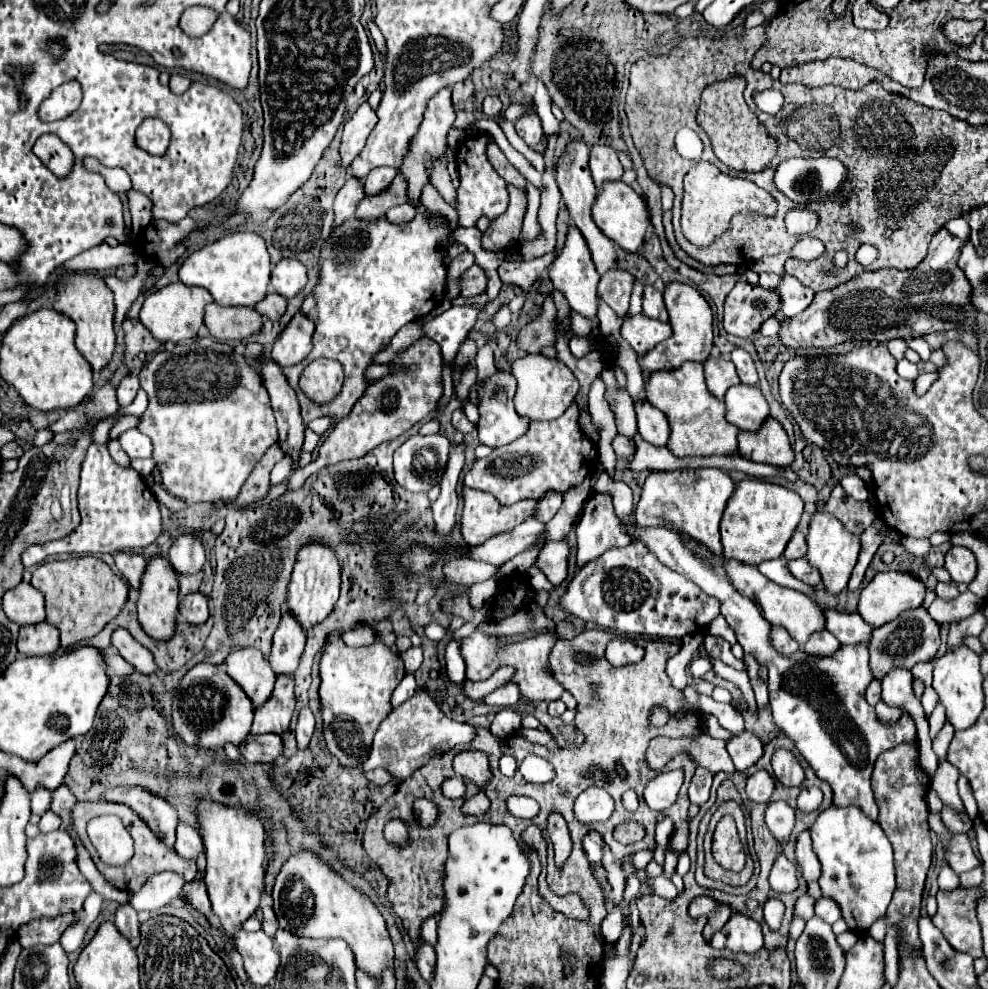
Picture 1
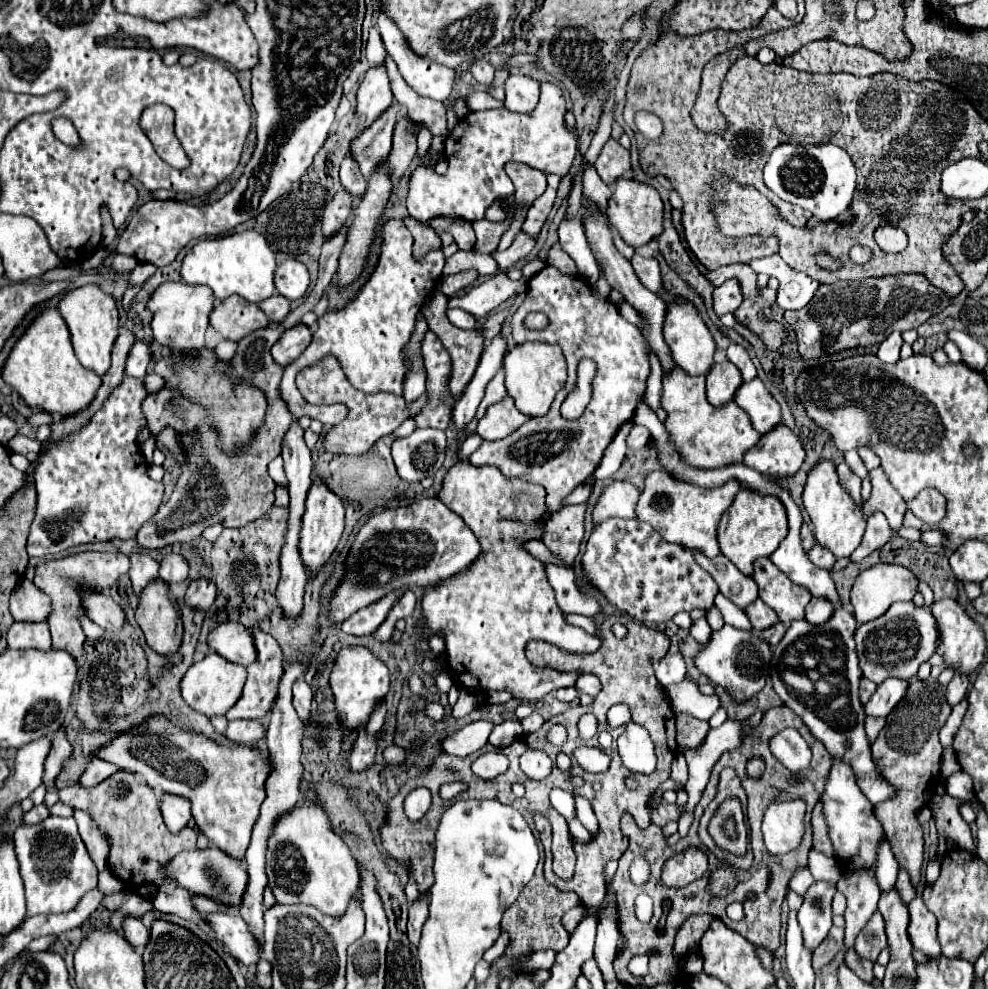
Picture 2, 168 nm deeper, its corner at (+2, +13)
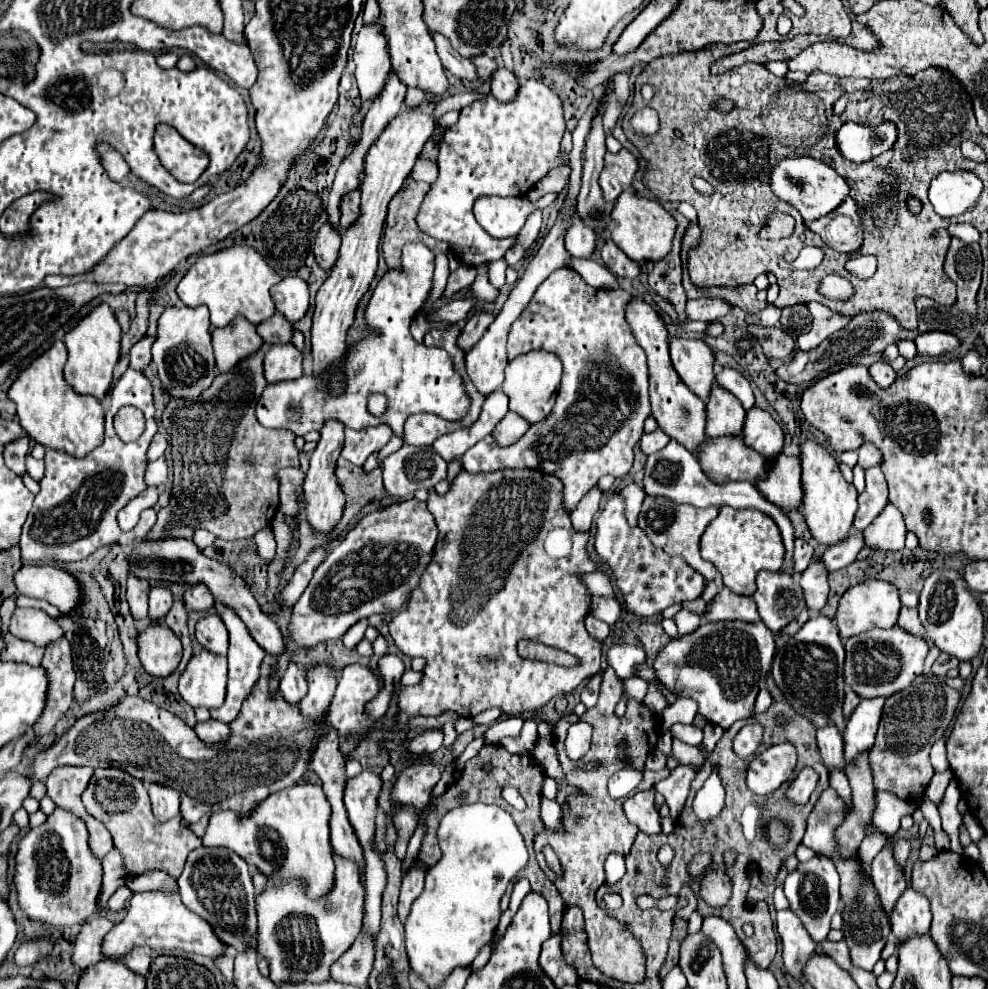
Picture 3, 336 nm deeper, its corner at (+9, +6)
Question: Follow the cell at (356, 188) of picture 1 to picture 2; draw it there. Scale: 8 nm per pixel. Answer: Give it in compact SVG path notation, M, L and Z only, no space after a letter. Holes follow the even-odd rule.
M338 191L338 195L328 203L322 217L322 233L324 237L334 237L350 219L352 215L352 197L346 191Z

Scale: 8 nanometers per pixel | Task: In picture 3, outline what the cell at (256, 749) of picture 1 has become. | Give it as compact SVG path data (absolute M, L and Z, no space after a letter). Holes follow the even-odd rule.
M215 720L197 724L195 732L207 744L221 744L221 742L227 742L227 738L231 736L231 728L223 722L215 722Z

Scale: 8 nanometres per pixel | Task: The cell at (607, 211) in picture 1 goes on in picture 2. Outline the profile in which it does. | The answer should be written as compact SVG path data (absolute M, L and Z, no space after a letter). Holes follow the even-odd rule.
M620 177L616 181L606 215L608 215L610 225L618 231L618 235L634 249L650 243L664 231L664 203L662 203L658 191L652 185L640 183L636 179Z

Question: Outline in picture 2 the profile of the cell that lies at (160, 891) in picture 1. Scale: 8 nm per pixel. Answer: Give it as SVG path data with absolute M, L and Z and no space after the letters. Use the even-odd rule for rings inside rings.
M218 847L182 851L168 863L168 873L176 877L180 887L188 889L194 895L206 895L234 909L242 905L242 895L246 891L246 863L244 859L230 859L230 855L218 851Z

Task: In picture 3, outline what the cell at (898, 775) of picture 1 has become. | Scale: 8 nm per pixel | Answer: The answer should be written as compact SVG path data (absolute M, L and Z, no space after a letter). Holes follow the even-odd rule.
M933 674L915 678L907 690L901 690L887 698L875 744L869 750L875 788L891 790L905 800L921 798L933 776L929 750L953 722L959 698L961 694L957 690L949 688L941 678Z

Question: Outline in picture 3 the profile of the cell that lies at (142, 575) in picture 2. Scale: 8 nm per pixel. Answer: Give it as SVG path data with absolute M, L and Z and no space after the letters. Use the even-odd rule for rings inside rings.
M129 574L127 578L127 602L131 606L131 614L135 620L147 618L147 594L149 594L149 582L143 578L137 578Z

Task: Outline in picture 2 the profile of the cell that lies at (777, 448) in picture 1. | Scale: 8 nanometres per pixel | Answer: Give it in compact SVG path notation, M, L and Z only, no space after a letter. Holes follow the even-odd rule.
M786 425L776 427L776 431L762 435L758 447L750 449L744 457L744 463L764 475L774 479L792 477L804 465L806 451L798 435L794 435Z

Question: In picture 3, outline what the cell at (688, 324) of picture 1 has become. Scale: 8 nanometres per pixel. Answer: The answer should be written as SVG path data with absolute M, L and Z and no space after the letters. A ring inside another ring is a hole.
M677 336L671 338L669 348L671 348L671 362L679 378L701 400L707 400L711 386L715 382L713 350L699 340L677 338Z

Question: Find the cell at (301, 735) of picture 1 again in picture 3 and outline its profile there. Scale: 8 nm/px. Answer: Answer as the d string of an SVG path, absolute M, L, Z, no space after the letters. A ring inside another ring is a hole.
M289 666L283 680L281 680L281 686L279 686L285 702L289 706L297 706L301 702L301 698L307 694L307 678L305 678L305 672L299 668L299 666Z

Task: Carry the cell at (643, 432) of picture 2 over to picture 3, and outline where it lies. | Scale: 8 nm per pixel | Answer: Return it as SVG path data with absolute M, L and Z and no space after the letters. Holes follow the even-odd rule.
M663 430L643 432L643 436L639 438L639 448L643 450L643 454L651 454L651 452L663 448L667 442L669 442L669 436Z

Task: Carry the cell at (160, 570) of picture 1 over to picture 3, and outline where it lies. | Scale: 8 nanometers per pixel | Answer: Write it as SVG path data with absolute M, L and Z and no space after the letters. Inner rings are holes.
M149 622L149 626L137 634L139 660L151 676L169 676L181 660L181 642L175 632L161 622Z

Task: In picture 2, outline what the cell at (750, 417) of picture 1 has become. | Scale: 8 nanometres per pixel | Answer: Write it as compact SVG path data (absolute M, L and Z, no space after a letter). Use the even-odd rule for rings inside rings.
M758 377L748 383L742 383L740 389L736 391L734 401L738 403L738 407L742 407L748 413L752 427L760 435L774 431L782 423L782 413L780 413L778 401L768 393L768 389L764 387L764 383Z

